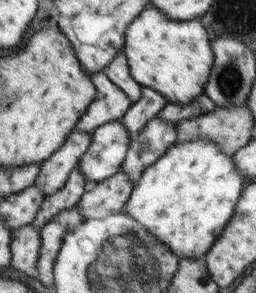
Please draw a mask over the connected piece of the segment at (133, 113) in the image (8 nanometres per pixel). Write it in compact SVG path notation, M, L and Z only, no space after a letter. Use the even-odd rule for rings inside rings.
M148 87L141 88L141 97L131 103L121 121L128 129L129 137L134 138L166 106L167 98Z

